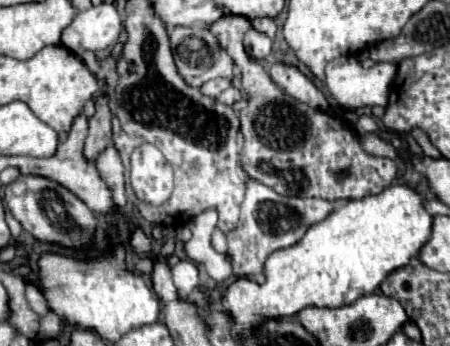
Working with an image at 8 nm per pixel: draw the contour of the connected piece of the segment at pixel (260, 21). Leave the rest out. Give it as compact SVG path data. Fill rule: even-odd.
M254 18L254 20L250 20L250 24L252 24L254 30L266 34L270 40L276 38L276 30L278 30L278 26L276 26L274 18Z

